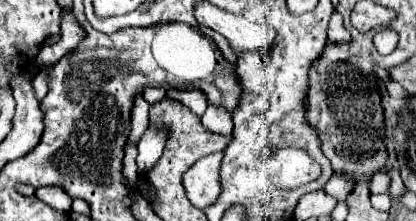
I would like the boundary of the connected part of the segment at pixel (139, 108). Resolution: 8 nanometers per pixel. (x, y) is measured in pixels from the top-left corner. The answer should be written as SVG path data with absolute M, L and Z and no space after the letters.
M138 95L132 109L132 121L130 121L132 129L130 129L130 137L126 145L138 145L138 141L142 139L144 131L148 129L148 111L150 111L150 105L144 101L142 95Z

